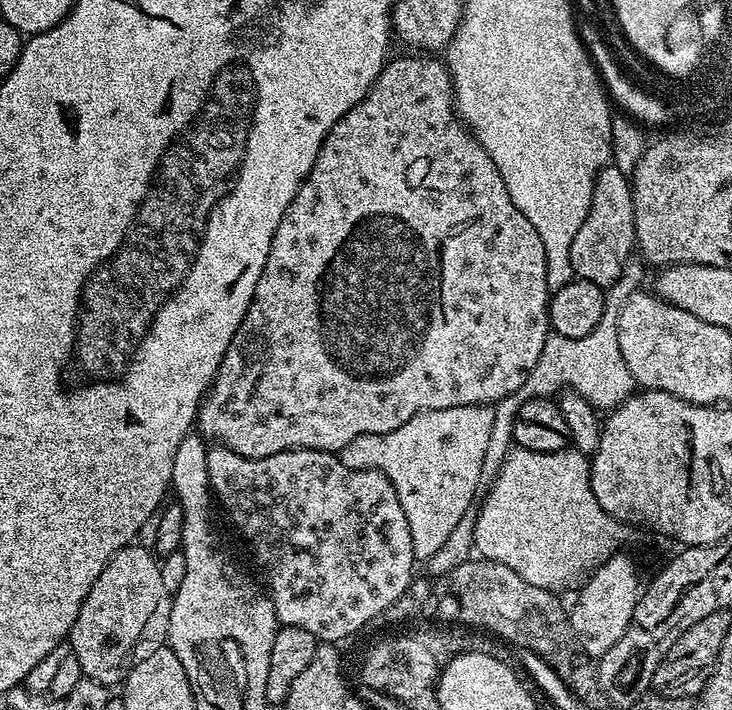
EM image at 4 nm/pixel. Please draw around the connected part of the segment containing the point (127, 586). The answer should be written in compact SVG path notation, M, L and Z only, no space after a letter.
M133 542L112 555L102 574L98 574L70 633L71 655L78 658L87 679L119 685L132 669L132 651L143 640L167 641L173 595L166 592L159 572L157 557Z

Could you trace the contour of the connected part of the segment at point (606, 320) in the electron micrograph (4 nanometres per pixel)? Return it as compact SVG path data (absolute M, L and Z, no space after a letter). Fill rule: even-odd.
M630 258L626 261L618 278L604 291L603 314L598 320L598 326L590 334L576 339L549 333L542 354L539 355L538 362L527 376L526 382L514 394L498 400L494 406L493 429L490 430L489 444L486 445L482 462L481 483L491 483L500 472L508 453L511 452L514 442L512 438L514 416L518 412L518 407L525 401L533 400L534 397L550 398L568 389L584 397L597 411L606 412L616 408L633 395L636 383L629 367L626 366L626 360L618 343L617 320L626 299L643 287L644 271L646 266L641 259Z

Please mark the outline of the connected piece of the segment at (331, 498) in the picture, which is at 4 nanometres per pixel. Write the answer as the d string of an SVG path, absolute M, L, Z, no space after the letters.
M223 446L209 447L206 470L215 503L220 503L221 510L244 535L257 566L264 571L264 576L268 579L266 591L272 597L276 618L281 625L310 630L310 634L314 634L320 642L341 642L340 640L346 639L347 636L362 631L375 616L376 619L383 617L386 606L398 602L398 598L402 598L402 594L406 594L406 590L411 586L414 579L412 564L417 563L417 558L410 542L410 524L406 522L406 514L402 514L402 502L398 502L398 494L394 494L394 486L390 478L386 478L386 474L378 470L354 470L341 462L339 455L309 448L295 448L293 452L270 454L266 458L246 458Z

